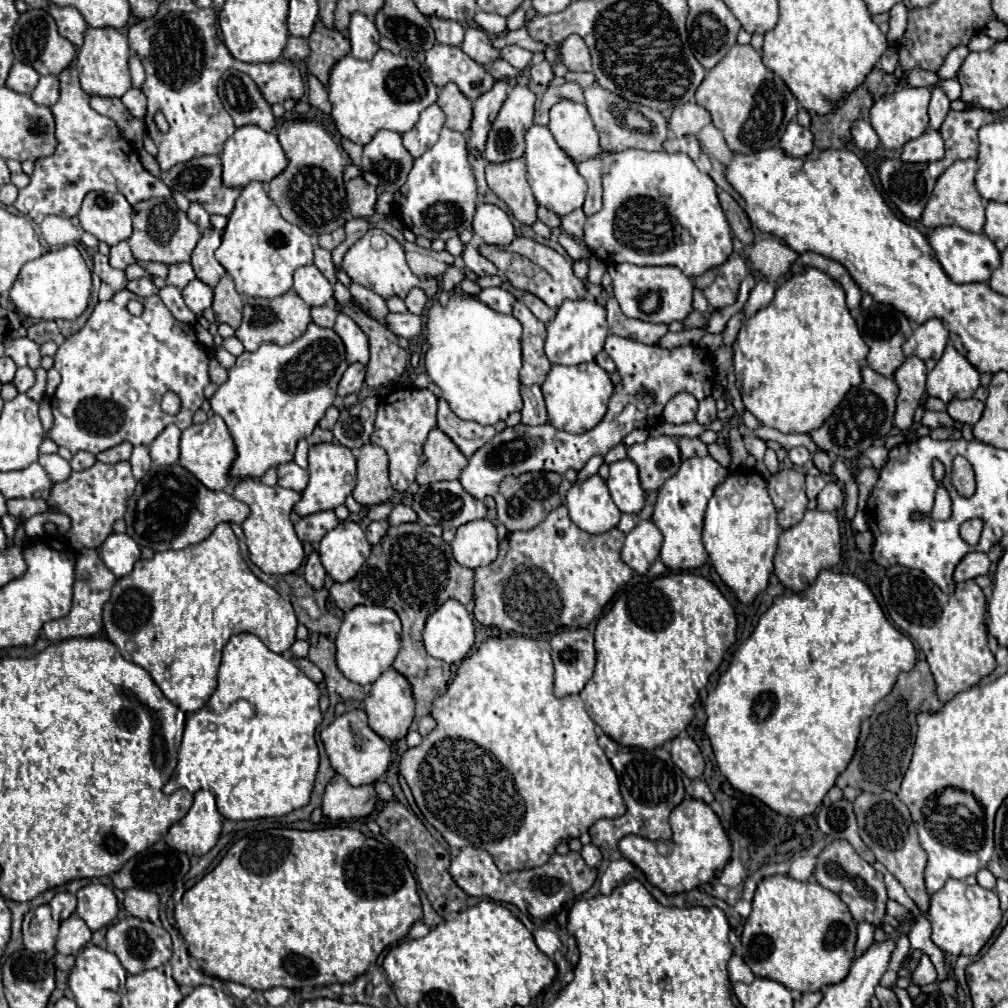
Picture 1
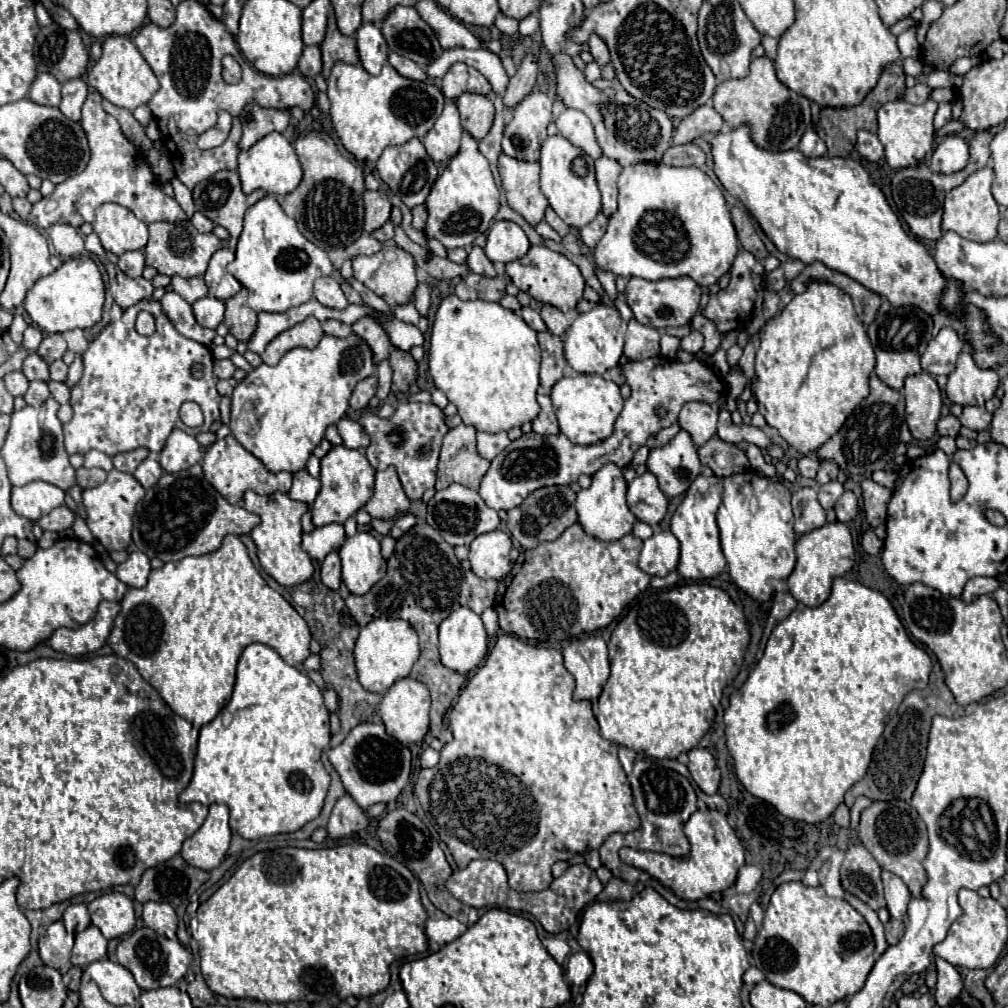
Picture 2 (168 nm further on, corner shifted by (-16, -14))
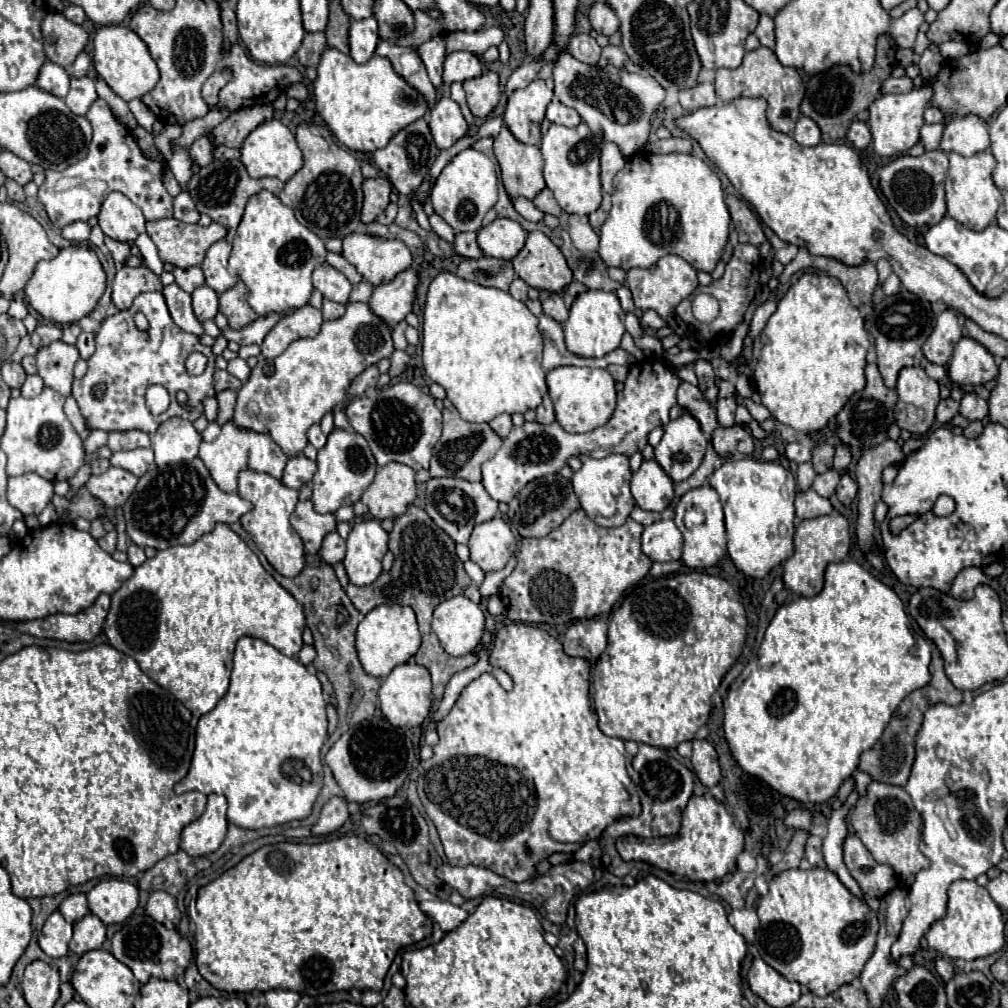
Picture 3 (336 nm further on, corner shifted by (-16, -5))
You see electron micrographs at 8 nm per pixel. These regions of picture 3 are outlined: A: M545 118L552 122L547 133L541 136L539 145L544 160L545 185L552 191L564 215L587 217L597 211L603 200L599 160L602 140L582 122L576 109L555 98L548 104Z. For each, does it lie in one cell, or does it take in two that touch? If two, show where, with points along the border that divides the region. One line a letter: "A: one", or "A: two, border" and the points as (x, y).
A: two, border (581, 122), (573, 127), (552, 123)

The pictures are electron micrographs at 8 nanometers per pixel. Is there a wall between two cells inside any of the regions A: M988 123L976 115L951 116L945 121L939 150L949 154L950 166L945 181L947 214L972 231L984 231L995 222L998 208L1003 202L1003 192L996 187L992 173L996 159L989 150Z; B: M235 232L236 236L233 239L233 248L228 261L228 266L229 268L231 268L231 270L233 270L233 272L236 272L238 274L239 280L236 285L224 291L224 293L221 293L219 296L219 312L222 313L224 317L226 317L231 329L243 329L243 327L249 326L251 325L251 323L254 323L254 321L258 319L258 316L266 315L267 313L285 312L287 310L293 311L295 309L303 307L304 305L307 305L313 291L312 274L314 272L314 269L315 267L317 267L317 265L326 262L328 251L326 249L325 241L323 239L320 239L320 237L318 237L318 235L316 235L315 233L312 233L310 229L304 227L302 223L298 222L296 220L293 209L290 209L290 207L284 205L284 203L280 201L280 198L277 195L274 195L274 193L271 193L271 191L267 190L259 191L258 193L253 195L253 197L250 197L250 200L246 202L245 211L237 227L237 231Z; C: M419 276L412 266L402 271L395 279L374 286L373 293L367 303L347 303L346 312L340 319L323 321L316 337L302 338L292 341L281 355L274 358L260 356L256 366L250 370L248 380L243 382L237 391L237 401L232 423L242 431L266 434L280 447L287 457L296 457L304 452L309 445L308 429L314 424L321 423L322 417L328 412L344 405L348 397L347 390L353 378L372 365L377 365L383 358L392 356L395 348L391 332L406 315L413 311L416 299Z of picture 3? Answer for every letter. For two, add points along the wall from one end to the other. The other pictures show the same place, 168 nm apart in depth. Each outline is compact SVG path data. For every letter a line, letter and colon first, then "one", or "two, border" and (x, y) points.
A: two, border (988, 150), (981, 150), (969, 156), (956, 152), (948, 153)
B: two, border (239, 280), (245, 284), (247, 302), (258, 315)
C: two, border (367, 303), (371, 312), (392, 330)

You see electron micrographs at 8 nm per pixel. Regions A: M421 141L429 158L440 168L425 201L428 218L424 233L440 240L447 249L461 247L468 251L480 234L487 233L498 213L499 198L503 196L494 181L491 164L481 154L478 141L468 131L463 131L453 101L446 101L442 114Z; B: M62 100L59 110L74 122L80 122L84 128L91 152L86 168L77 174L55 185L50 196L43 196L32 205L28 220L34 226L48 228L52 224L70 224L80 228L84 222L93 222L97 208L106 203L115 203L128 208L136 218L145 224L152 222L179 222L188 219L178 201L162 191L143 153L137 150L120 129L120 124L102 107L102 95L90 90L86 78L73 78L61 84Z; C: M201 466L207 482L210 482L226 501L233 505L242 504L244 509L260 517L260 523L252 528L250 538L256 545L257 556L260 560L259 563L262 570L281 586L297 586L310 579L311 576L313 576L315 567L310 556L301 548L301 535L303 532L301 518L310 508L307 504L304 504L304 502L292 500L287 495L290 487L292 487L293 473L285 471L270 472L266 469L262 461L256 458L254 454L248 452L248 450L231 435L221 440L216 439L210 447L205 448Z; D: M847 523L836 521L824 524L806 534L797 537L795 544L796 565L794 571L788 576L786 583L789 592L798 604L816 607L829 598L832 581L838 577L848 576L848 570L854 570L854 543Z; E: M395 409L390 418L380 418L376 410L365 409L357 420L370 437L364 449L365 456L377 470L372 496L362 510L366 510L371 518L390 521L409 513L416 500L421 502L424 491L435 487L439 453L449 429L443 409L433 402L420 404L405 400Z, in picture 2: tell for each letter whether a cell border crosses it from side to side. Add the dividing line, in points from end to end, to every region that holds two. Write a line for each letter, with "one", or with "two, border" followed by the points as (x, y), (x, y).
A: two, border (463, 131), (456, 152), (440, 168)
B: two, border (90, 90), (83, 101), (79, 121)
C: two, border (286, 494), (281, 491), (260, 494), (249, 489), (242, 496), (242, 503)
D: one
E: two, border (377, 471), (391, 465), (395, 469), (407, 497), (413, 502)

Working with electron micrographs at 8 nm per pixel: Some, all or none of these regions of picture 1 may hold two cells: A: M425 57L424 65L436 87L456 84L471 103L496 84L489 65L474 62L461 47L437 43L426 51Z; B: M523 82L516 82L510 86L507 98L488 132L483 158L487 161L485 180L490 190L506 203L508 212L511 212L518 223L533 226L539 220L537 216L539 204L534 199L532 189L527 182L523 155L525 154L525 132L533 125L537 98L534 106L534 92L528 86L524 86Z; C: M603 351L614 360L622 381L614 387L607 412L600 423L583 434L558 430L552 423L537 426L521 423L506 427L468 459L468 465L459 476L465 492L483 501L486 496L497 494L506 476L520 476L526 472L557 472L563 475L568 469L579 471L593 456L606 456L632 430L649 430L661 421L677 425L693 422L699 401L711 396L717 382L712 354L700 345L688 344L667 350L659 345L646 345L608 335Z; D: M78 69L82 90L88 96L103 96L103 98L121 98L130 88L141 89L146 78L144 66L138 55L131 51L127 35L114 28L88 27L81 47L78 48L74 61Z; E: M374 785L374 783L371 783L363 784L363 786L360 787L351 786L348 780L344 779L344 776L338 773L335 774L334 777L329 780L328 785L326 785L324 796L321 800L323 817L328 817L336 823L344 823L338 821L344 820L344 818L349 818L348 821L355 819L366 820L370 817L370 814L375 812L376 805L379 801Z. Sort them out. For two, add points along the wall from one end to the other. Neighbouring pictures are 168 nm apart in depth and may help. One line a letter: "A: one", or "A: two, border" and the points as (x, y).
A: one
B: two, border (522, 157), (508, 159), (500, 163), (487, 163)
C: two, border (698, 401), (685, 391), (676, 393), (662, 410), (663, 420)
D: two, border (131, 51), (127, 64), (133, 86)
E: one

